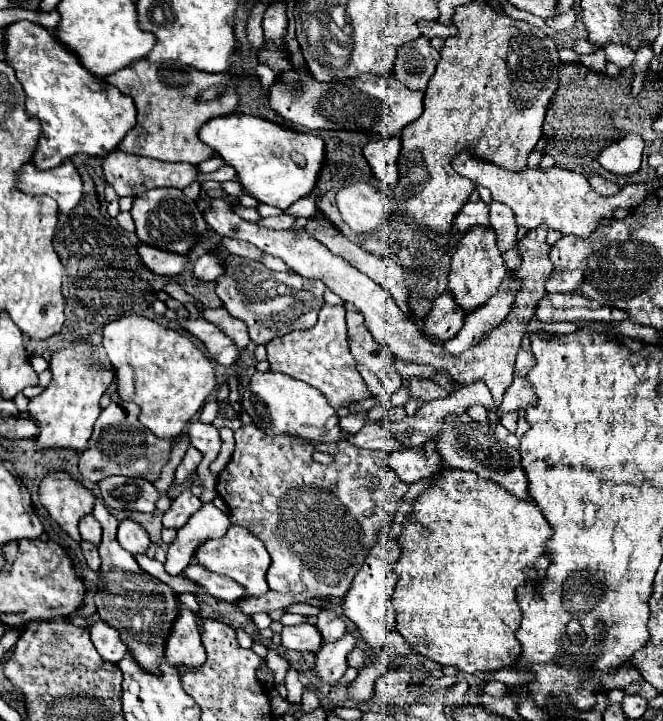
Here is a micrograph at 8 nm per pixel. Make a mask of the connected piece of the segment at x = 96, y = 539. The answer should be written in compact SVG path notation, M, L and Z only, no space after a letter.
M87 514L87 518L83 518L83 522L79 522L79 532L81 532L81 540L89 540L95 546L99 546L101 530L99 530L99 522L95 520L93 514Z

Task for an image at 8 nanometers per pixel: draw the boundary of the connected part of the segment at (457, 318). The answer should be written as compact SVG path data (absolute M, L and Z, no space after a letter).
M445 292L433 300L433 310L425 316L423 332L431 340L437 338L445 342L453 338L459 328L463 328L463 322L465 310L459 310L459 306L455 306L455 298L451 298L451 292Z

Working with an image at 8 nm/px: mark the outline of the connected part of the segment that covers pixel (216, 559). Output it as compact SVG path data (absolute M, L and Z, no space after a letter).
M229 526L227 534L223 538L203 542L203 546L199 546L199 550L195 550L193 558L203 568L207 568L215 574L223 574L223 576L233 578L235 582L245 586L247 594L251 594L251 596L261 596L269 590L269 586L265 582L265 572L271 562L269 552L265 550L265 544L257 536L251 536L251 532L247 532L241 526Z

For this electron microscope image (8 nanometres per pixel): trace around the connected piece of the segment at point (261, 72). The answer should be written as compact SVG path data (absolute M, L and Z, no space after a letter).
M259 62L257 76L259 76L259 82L261 82L261 90L265 94L267 92L267 86L271 86L271 82L275 78L275 72L271 70L271 66L267 66L267 62Z

